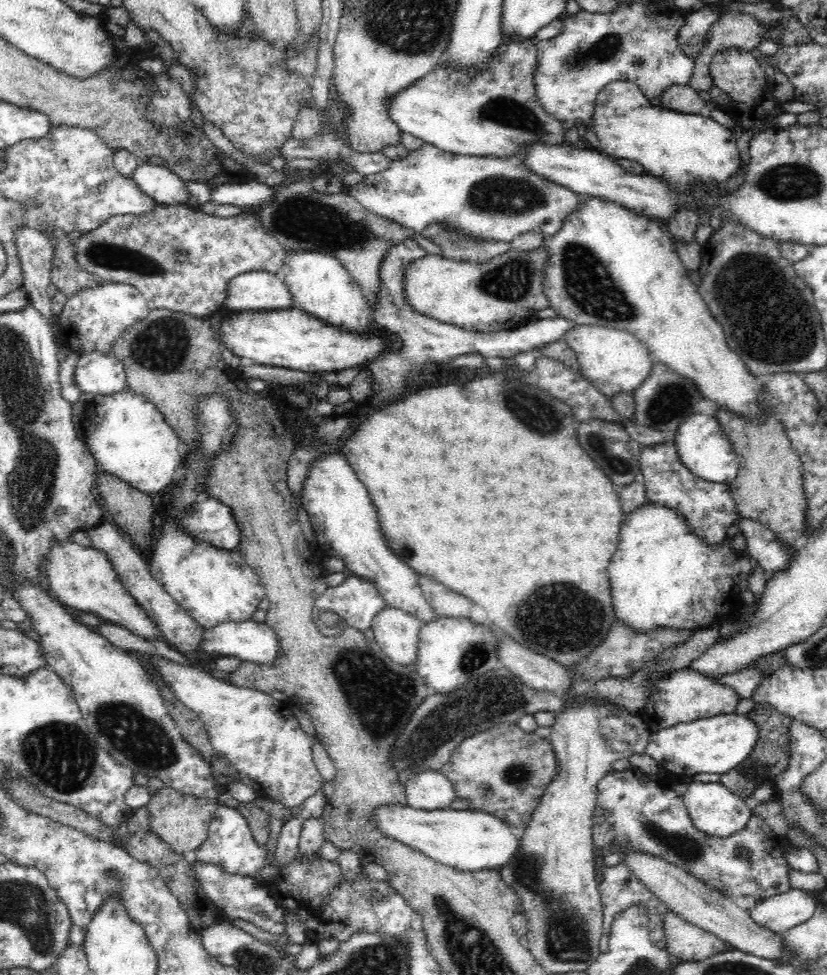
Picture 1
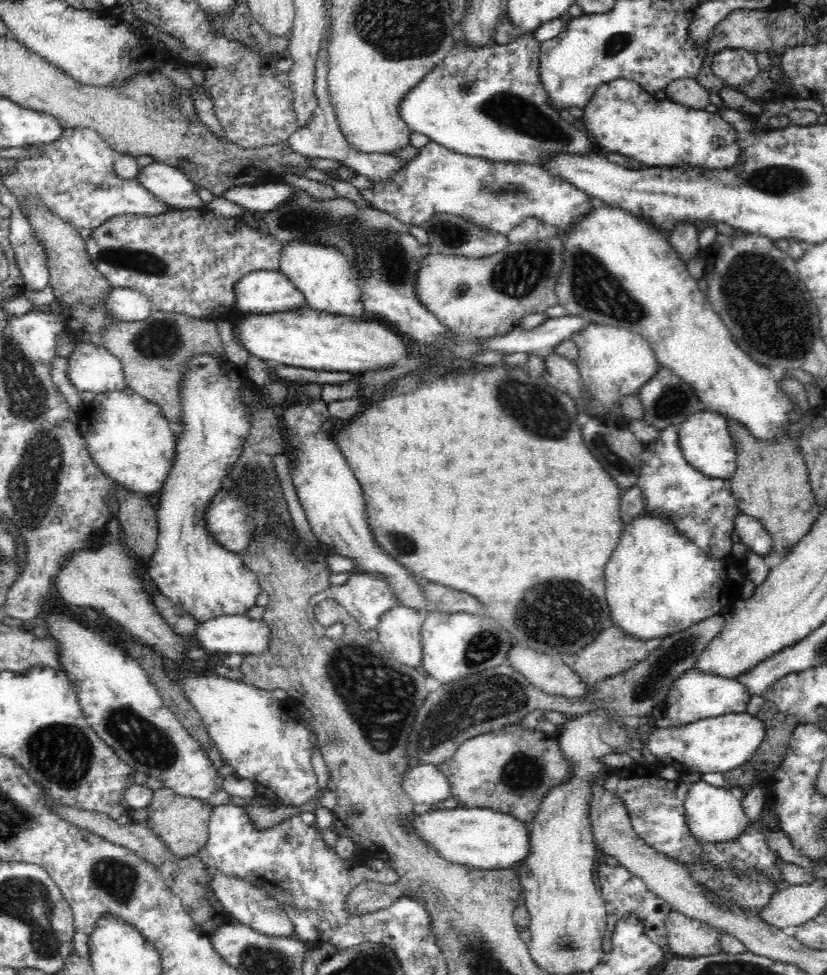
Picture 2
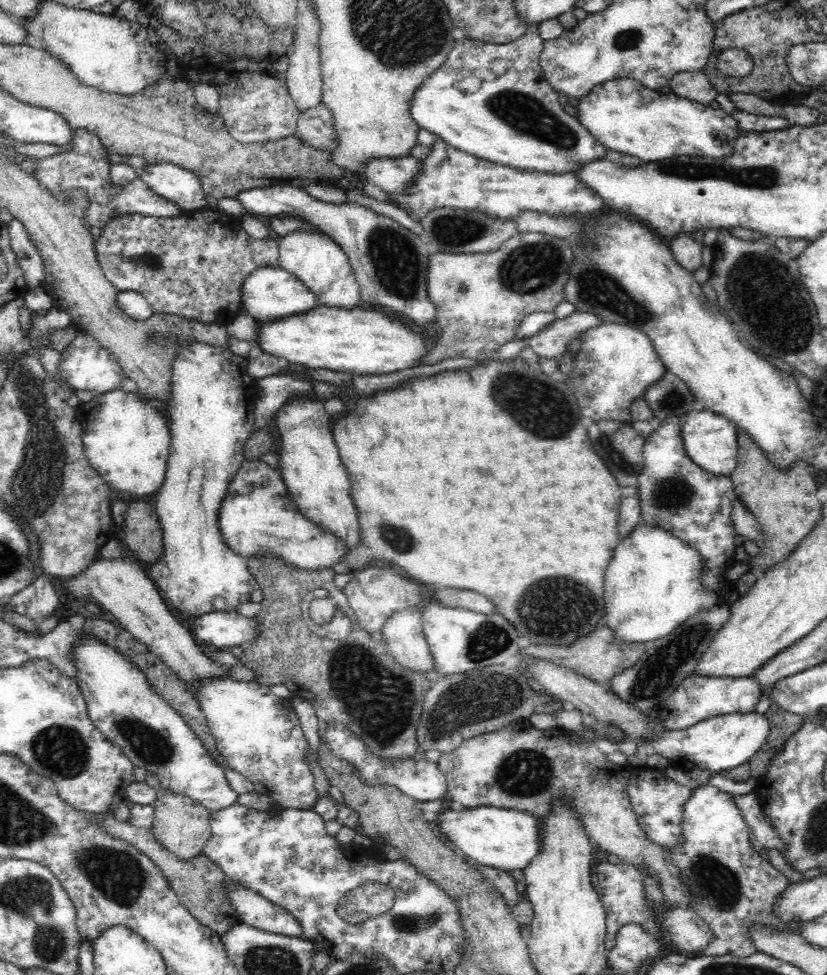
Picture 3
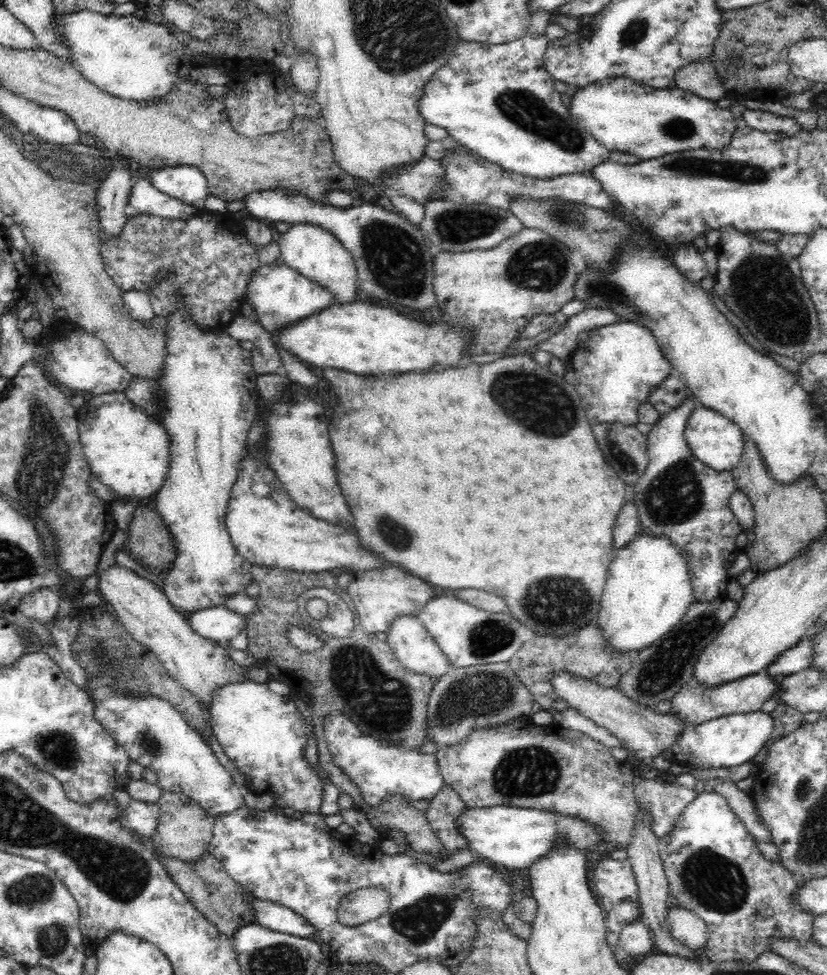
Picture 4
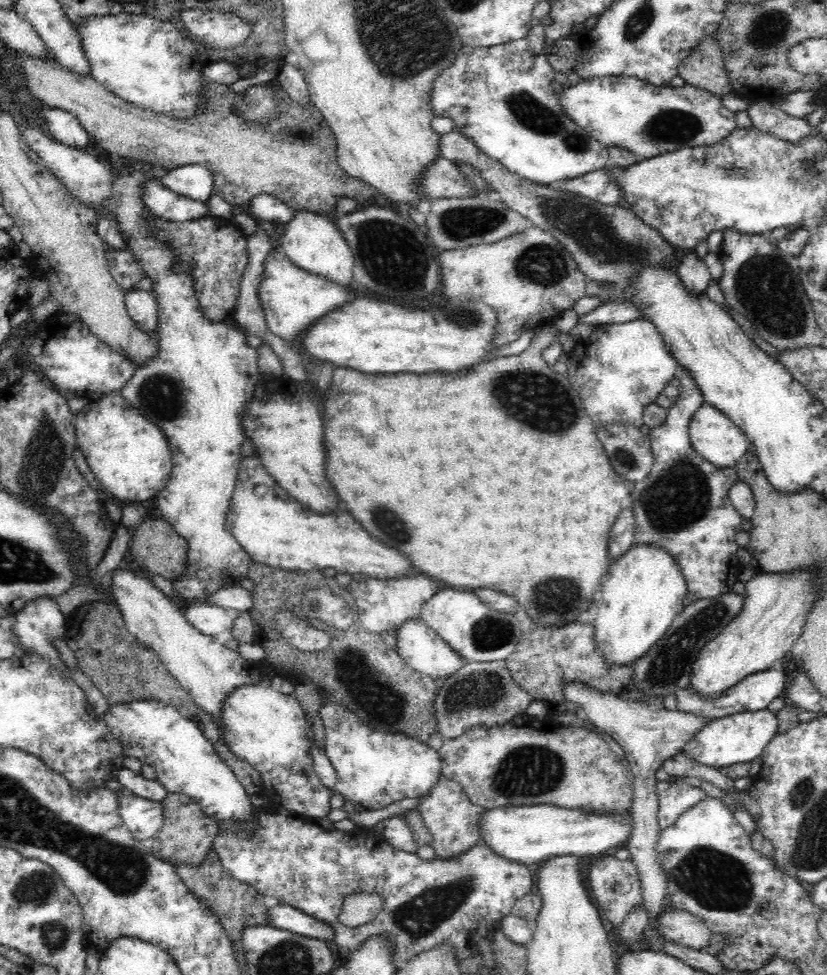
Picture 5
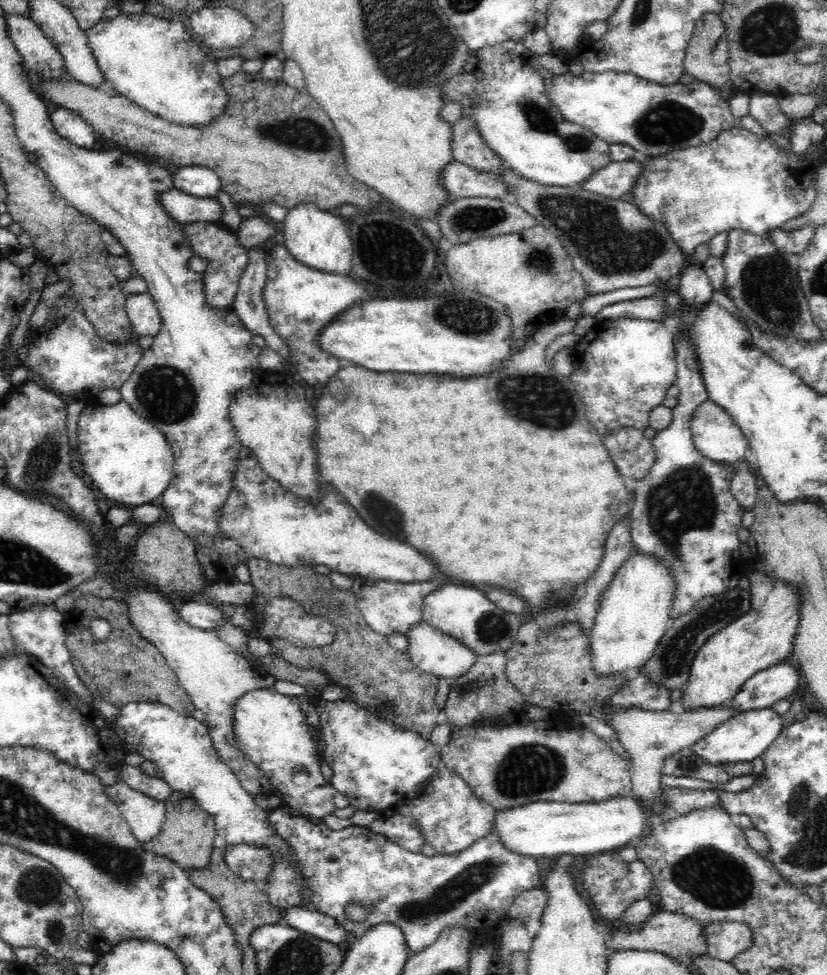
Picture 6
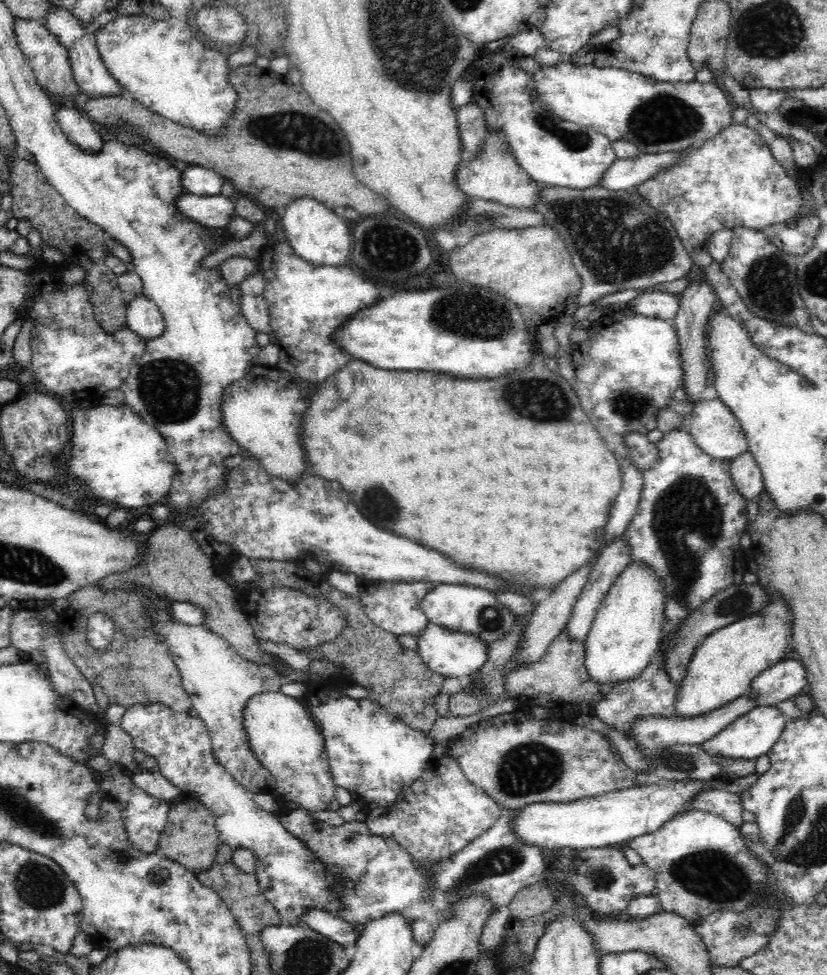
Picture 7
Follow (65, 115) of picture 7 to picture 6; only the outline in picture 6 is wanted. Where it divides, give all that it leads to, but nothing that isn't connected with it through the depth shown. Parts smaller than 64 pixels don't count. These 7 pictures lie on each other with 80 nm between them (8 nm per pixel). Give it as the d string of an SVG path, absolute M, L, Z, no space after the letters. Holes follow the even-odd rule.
M58 108L50 114L54 130L74 146L91 149L96 142L94 129L78 114L66 108Z

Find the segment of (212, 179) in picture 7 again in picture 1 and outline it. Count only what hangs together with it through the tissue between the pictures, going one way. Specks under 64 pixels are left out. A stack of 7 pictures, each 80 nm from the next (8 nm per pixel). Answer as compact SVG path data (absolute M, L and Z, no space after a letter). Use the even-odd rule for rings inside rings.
M141 162L132 173L131 179L156 203L188 206L188 200L194 200L184 185L185 181L166 166Z

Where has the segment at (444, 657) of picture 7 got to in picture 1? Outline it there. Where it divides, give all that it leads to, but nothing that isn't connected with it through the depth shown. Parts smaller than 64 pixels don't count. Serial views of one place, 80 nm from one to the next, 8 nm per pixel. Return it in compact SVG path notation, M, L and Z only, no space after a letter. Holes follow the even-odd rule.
M383 608L371 624L373 640L396 664L413 667L423 622L397 608Z

